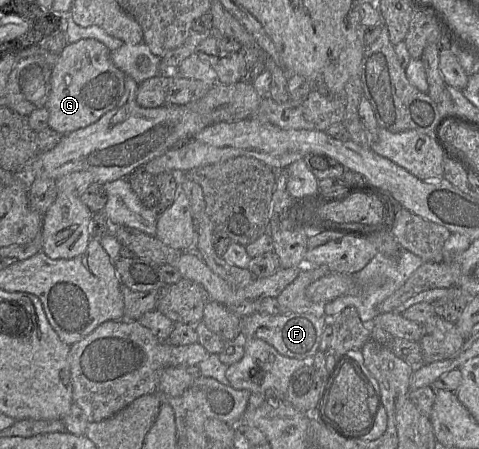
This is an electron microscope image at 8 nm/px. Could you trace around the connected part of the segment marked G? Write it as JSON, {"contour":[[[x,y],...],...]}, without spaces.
{"contour":[[[82,39],[68,44],[62,51],[51,72],[51,88],[45,105],[49,112],[48,126],[61,135],[97,122],[105,113],[114,109],[124,93],[126,74],[111,60],[111,51],[96,39]]]}

